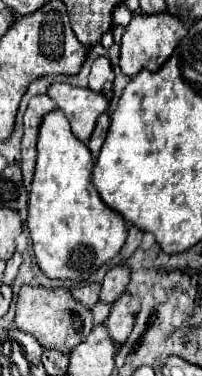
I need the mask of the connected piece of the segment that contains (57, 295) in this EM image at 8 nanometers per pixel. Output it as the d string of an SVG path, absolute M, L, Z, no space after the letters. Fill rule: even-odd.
M22 286L18 302L16 302L16 326L22 332L32 334L44 348L54 348L58 352L70 354L90 334L94 326L94 318L92 318L90 308L86 308L84 304L72 298L70 290Z

